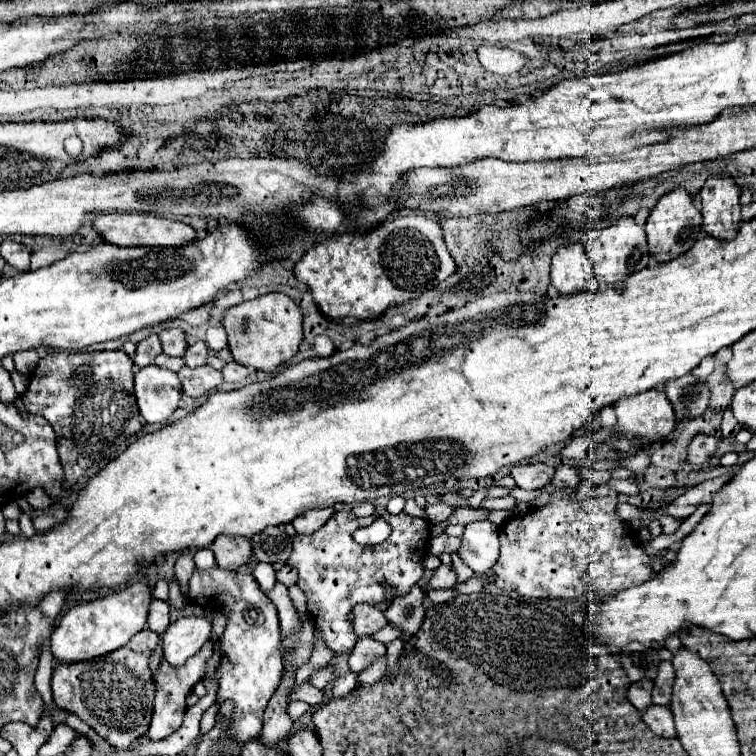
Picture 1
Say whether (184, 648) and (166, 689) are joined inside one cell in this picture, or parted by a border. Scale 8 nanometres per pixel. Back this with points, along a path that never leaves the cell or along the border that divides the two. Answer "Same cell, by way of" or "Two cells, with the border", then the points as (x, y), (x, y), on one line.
Two cells, with the border (163, 660), (169, 663), (170, 666), (176, 668), (182, 667), (193, 655), (196, 655), (201, 650), (203, 645), (210, 639)

